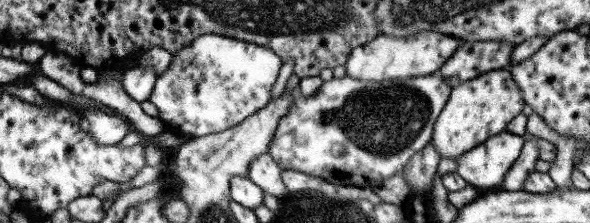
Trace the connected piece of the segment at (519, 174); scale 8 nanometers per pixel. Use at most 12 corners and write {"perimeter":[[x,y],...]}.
{"perimeter":[[525,131],[518,158],[499,190],[520,191],[539,162],[536,140]]}

